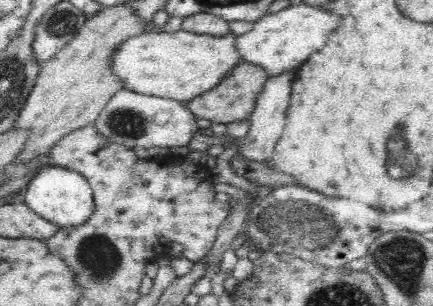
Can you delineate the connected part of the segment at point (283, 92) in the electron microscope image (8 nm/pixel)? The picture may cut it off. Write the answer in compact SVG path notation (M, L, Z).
M295 68L288 71L288 73L270 77L264 82L264 87L256 100L254 113L248 119L251 124L250 129L244 138L237 141L238 153L244 157L260 163L271 163L275 145L282 135L284 126L286 126L286 111L288 111L290 103L290 89L292 89L296 72Z

